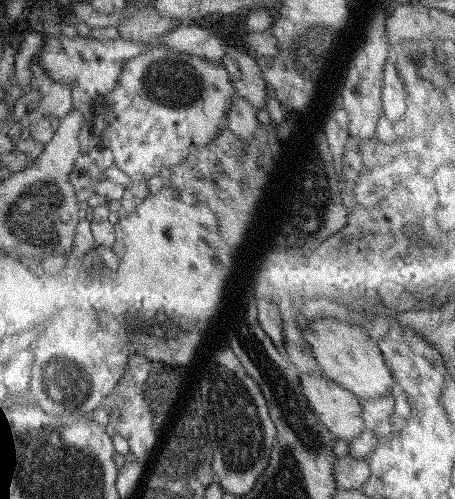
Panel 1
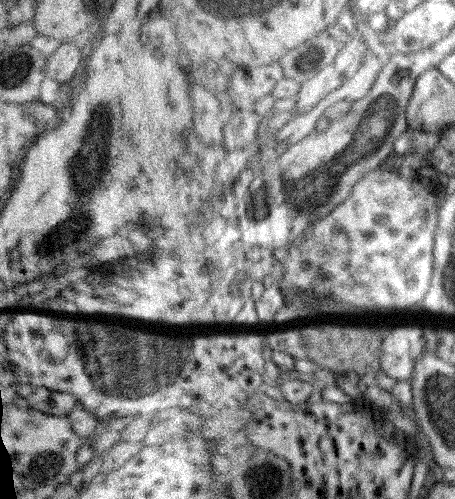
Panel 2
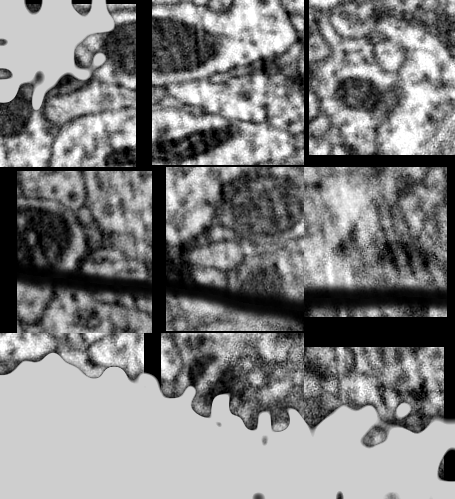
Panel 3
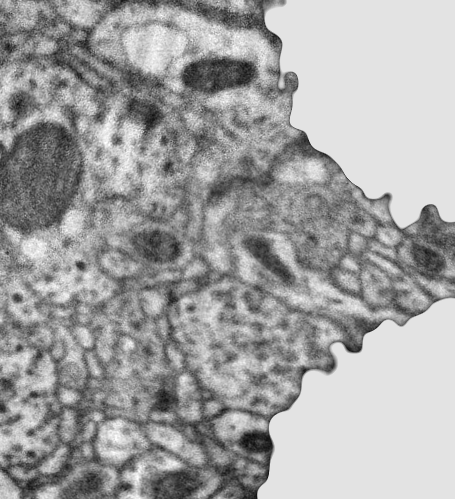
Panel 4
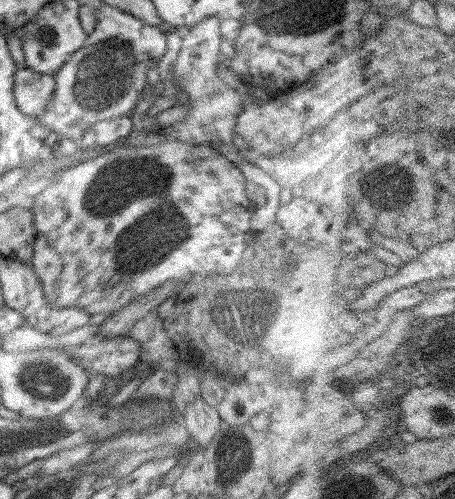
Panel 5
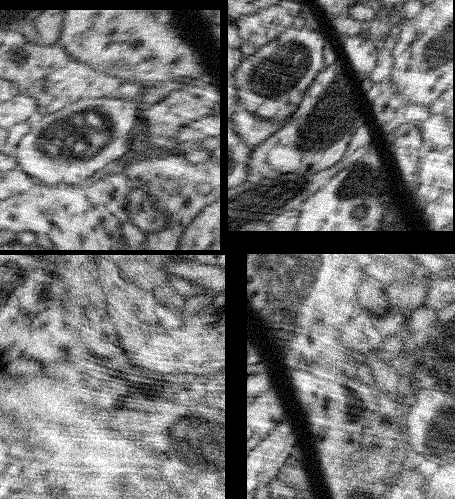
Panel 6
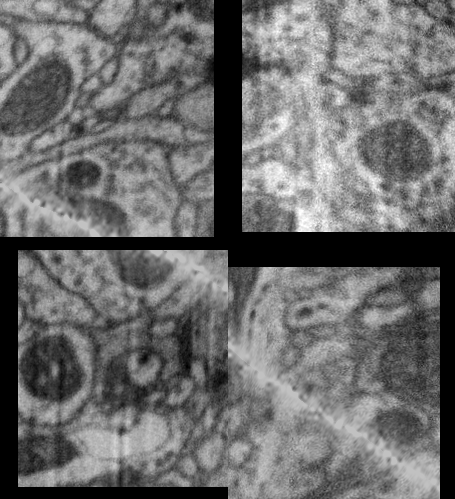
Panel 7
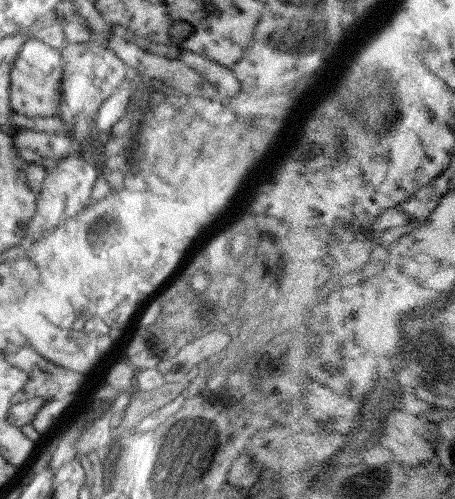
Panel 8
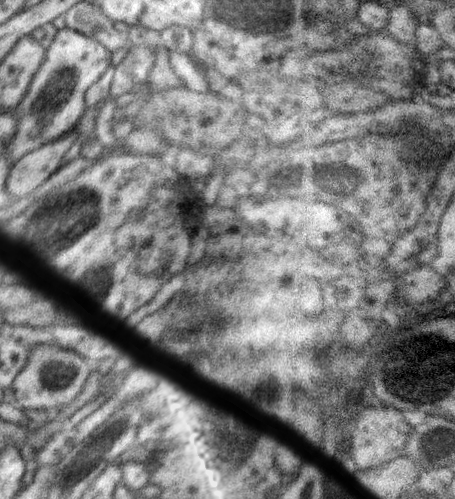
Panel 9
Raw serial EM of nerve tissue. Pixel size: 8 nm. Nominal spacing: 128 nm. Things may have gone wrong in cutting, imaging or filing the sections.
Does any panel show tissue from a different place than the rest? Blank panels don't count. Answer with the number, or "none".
1

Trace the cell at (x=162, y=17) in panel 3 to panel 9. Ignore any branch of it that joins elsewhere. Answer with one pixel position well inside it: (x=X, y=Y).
(x=54, y=103)

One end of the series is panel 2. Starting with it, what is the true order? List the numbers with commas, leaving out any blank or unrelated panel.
2, 4, 8, 9, 5, 7, 6, 3

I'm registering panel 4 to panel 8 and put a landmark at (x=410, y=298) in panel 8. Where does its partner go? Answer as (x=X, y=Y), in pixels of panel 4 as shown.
(x=196, y=45)

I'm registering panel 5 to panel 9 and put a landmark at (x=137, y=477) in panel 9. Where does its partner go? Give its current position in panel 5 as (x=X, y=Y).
(x=143, y=495)

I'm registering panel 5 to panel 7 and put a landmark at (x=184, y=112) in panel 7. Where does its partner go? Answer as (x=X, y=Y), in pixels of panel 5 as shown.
(x=259, y=137)

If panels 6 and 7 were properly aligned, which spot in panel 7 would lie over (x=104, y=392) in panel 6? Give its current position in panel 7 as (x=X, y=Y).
(x=335, y=95)

